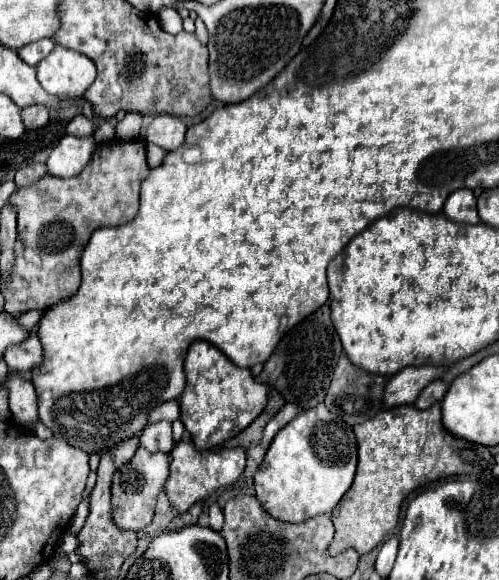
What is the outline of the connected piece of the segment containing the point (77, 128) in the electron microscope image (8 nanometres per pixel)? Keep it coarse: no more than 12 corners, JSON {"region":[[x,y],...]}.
{"region":[[79,114],[67,124],[66,133],[91,136],[93,123]]}

